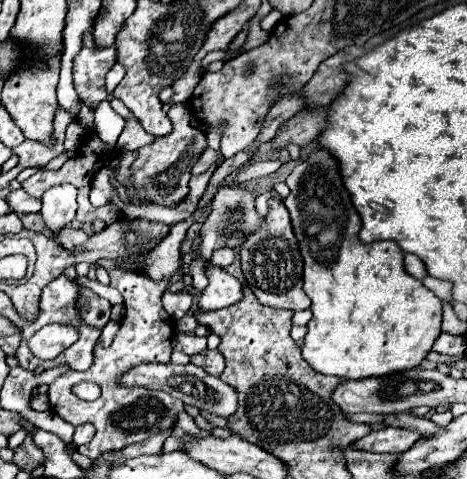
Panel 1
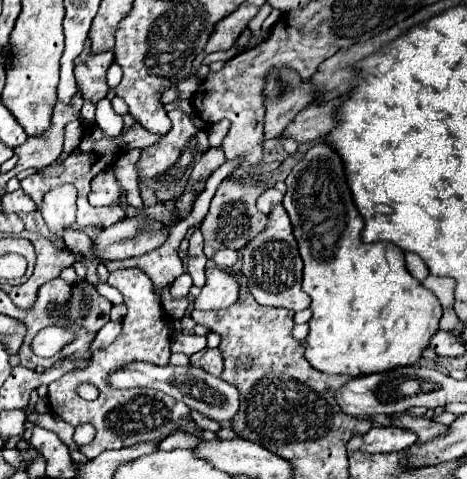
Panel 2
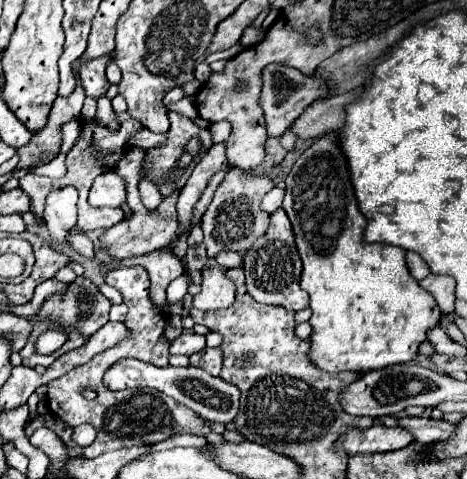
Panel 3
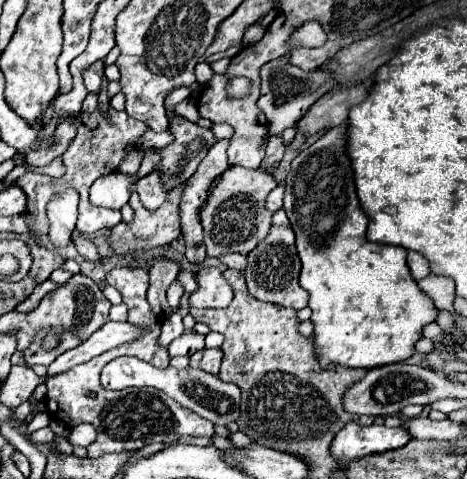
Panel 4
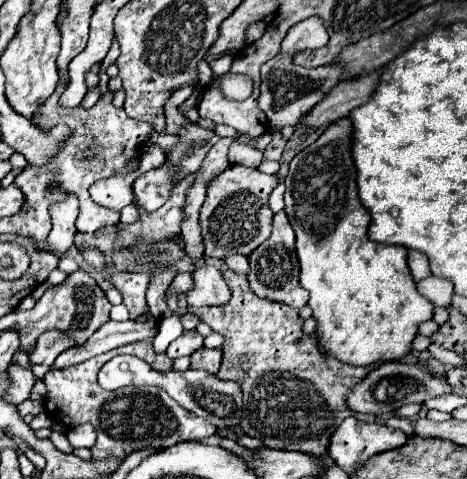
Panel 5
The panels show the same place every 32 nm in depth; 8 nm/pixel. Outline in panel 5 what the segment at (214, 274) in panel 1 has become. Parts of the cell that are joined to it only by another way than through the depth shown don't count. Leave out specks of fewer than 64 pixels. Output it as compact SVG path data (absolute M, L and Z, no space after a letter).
M200 266L192 272L194 286L186 292L186 300L190 306L218 306L226 304L230 298L230 290L214 266Z

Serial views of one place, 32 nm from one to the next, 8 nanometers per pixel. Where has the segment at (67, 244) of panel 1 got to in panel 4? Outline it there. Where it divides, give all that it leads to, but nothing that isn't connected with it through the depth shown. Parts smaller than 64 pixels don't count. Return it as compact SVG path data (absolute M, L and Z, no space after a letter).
M74 238L74 244L78 248L78 254L84 256L88 262L100 262L98 250L96 250L96 246L90 240L86 240L86 238Z

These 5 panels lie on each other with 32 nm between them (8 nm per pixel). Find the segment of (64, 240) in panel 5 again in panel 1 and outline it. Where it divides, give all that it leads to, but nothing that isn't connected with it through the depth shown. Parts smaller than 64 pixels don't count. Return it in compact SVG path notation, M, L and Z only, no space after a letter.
M60 184L46 190L40 214L46 226L58 234L60 228L68 226L76 218L76 188L72 184Z

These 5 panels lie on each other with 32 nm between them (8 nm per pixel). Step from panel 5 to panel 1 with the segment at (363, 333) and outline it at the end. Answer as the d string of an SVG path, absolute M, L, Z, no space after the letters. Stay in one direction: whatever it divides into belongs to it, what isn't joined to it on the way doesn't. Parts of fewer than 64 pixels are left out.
M318 146L292 170L286 184L290 194L284 200L284 206L290 212L300 254L304 258L304 292L312 298L310 310L314 314L308 322L308 334L302 346L304 360L320 374L344 376L348 380L384 376L420 366L426 352L432 350L434 340L442 332L442 302L424 288L420 280L412 278L404 270L404 252L396 242L360 242L358 232L362 228L362 220L342 182L336 156Z

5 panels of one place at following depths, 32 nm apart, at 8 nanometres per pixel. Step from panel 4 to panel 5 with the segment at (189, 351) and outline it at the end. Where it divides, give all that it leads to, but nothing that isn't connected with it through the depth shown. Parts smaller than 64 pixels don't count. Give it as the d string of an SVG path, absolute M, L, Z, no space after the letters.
M192 330L192 332L184 332L182 336L178 336L170 346L168 346L168 356L170 358L180 358L180 356L190 356L194 350L198 350L202 346L204 338Z

